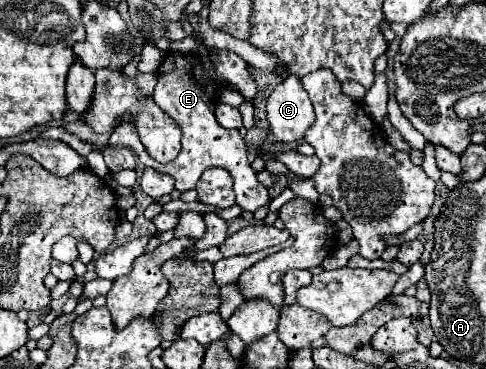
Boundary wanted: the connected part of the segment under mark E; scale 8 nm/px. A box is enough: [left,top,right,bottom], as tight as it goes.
[108,50,270,212]

